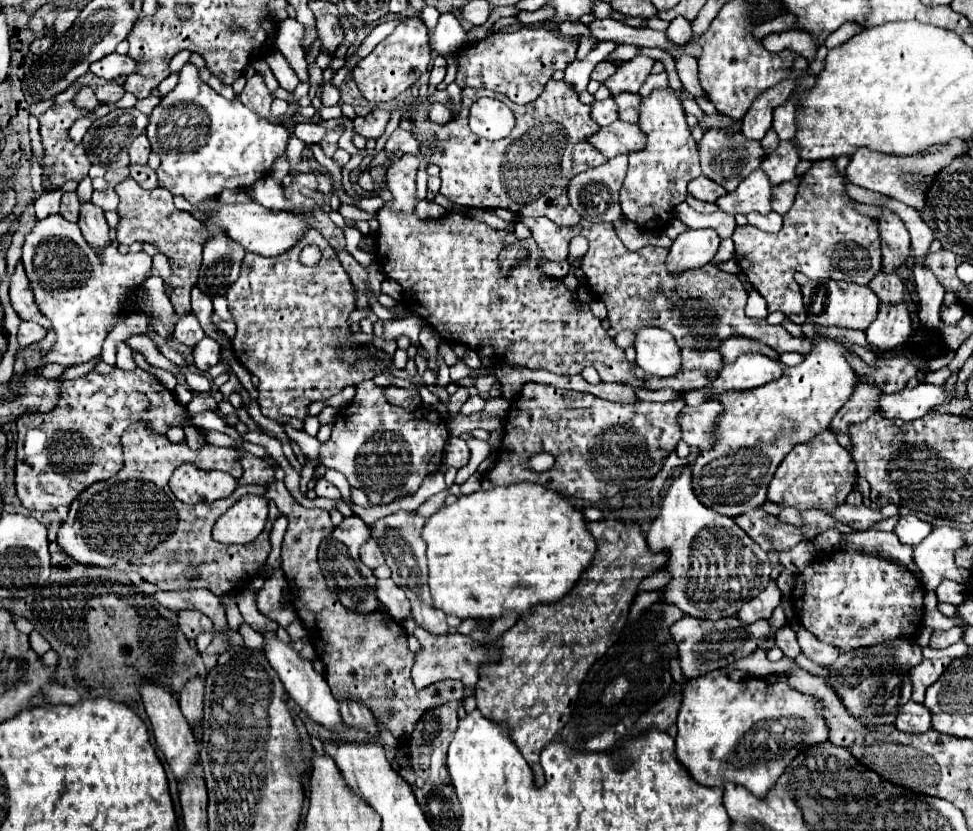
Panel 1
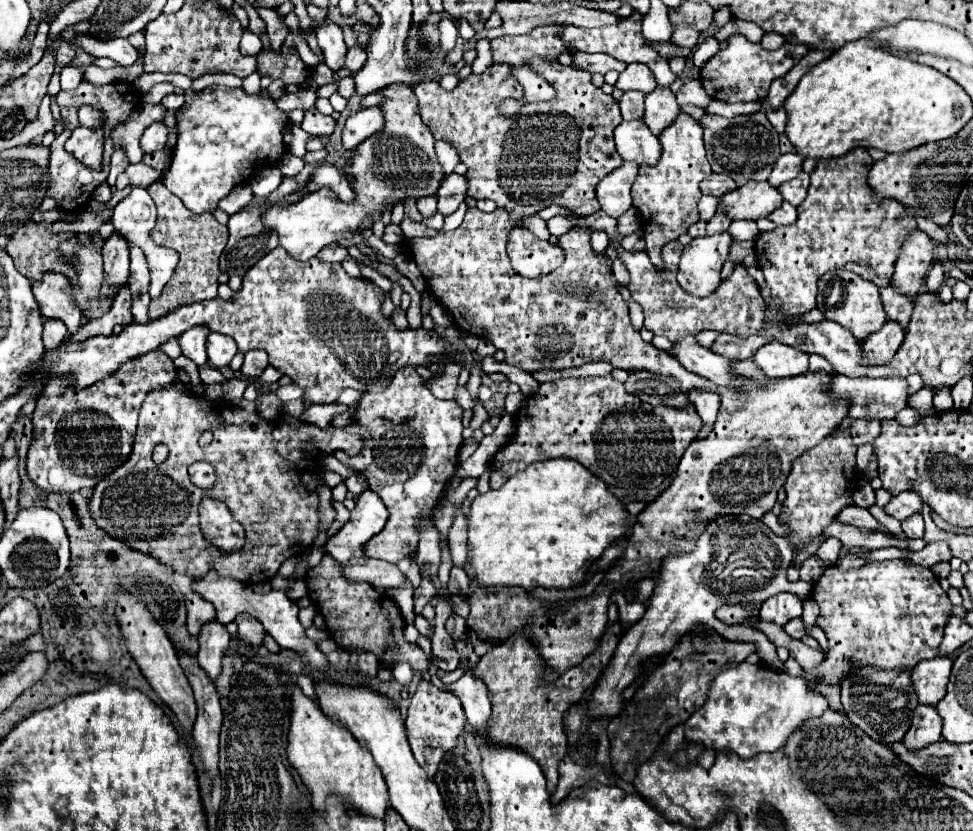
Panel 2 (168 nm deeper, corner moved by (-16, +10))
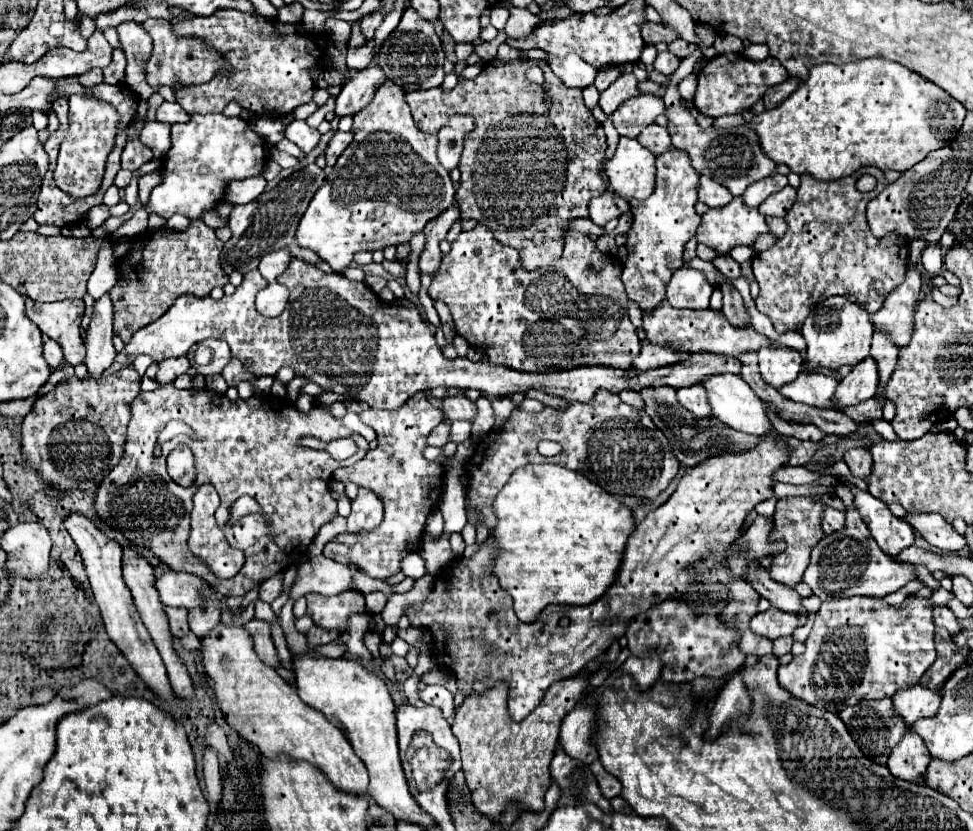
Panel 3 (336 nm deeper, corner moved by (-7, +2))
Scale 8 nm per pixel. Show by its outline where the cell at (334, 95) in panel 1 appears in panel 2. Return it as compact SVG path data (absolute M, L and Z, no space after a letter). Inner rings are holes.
M350 47L348 55L346 55L346 67L356 73L362 69L362 65L366 63L366 51L362 47Z

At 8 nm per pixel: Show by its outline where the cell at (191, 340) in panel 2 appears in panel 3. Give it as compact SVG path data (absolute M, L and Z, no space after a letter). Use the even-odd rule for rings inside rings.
M183 355L183 357L173 357L173 359L163 359L163 361L159 363L157 381L159 381L161 385L173 383L179 375L187 373L189 367L191 367L191 363L189 363L189 359L187 359L185 355Z

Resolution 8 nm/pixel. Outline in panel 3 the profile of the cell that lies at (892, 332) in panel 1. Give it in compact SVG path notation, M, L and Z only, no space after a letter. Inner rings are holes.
M865 357L851 369L851 373L845 379L841 379L835 399L839 399L839 403L843 403L843 407L855 405L855 403L861 403L863 399L869 399L871 395L875 395L877 387L879 387L877 363L873 357Z

